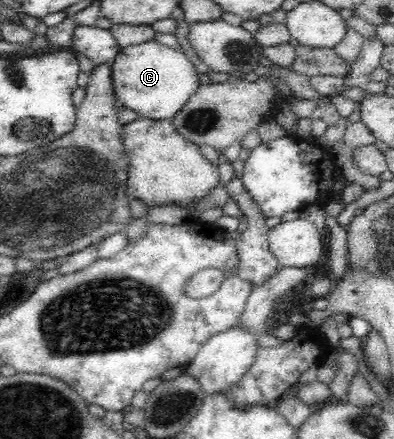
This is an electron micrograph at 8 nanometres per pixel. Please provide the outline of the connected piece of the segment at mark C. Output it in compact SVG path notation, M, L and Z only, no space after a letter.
M156 40L123 47L111 65L111 78L115 96L124 107L137 111L142 118L169 120L190 99L190 95L198 89L199 71L193 66L189 57L179 50L174 50Z

